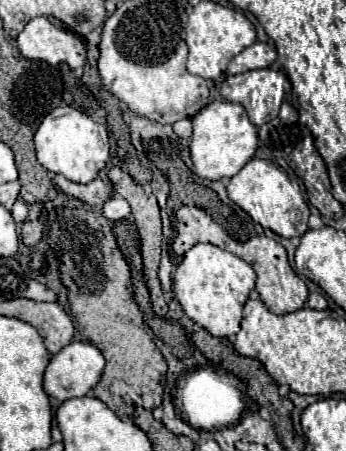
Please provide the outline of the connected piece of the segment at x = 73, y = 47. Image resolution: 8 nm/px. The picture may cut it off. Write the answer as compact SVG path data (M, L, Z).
M32 18L16 38L18 50L24 58L44 60L52 66L66 62L72 70L86 64L84 42L66 30L60 30L48 22L48 18Z

